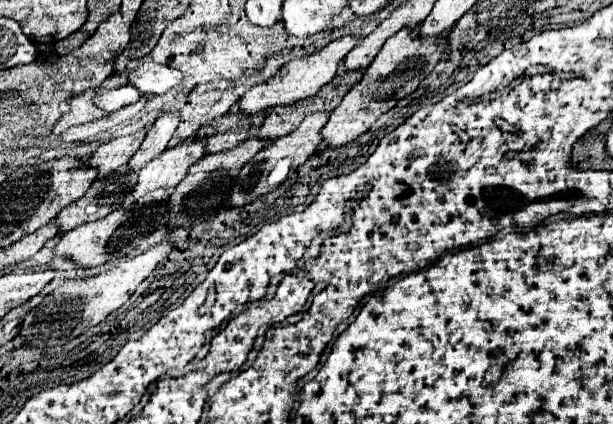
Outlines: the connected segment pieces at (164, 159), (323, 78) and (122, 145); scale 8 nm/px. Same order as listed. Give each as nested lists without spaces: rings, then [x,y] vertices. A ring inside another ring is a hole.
[[[186,139],[180,145],[166,149],[158,159],[152,159],[138,177],[138,185],[132,191],[134,199],[140,199],[146,193],[152,193],[160,187],[176,187],[184,177],[190,165],[194,165],[204,155],[204,143]]]
[[[344,35],[344,37],[336,39],[336,41],[330,41],[318,53],[288,61],[286,65],[282,65],[276,71],[276,75],[272,79],[268,79],[266,83],[254,85],[250,91],[246,91],[246,95],[238,101],[242,113],[258,113],[258,111],[264,111],[264,109],[272,109],[276,105],[286,105],[286,103],[294,103],[298,99],[316,95],[316,91],[320,91],[322,85],[332,81],[332,77],[338,73],[338,63],[358,45],[358,41],[360,41],[358,35]]]
[[[146,129],[136,131],[132,135],[126,135],[126,137],[112,139],[108,143],[100,145],[98,151],[94,153],[94,157],[90,159],[90,165],[96,167],[100,175],[116,171],[118,167],[126,165],[128,159],[138,151],[138,147],[144,141],[144,137],[146,137]]]

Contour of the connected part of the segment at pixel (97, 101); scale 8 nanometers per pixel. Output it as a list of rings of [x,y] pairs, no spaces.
[[[120,87],[120,89],[114,89],[114,91],[108,91],[104,95],[98,95],[94,97],[94,105],[104,109],[106,113],[112,113],[112,111],[118,111],[120,107],[126,105],[126,87]]]

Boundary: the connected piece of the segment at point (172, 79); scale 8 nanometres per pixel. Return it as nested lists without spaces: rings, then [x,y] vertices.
[[[144,63],[128,73],[128,83],[134,85],[140,93],[162,95],[180,81],[182,81],[182,73],[162,63]]]

